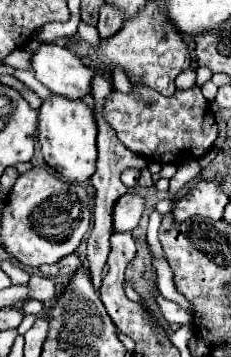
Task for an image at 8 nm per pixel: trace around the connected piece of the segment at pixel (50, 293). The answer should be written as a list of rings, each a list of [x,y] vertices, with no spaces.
[[[31,274],[29,284],[33,284],[29,298],[37,298],[41,302],[53,302],[57,298],[57,290],[55,290],[55,282],[51,278],[39,276],[39,274]]]

